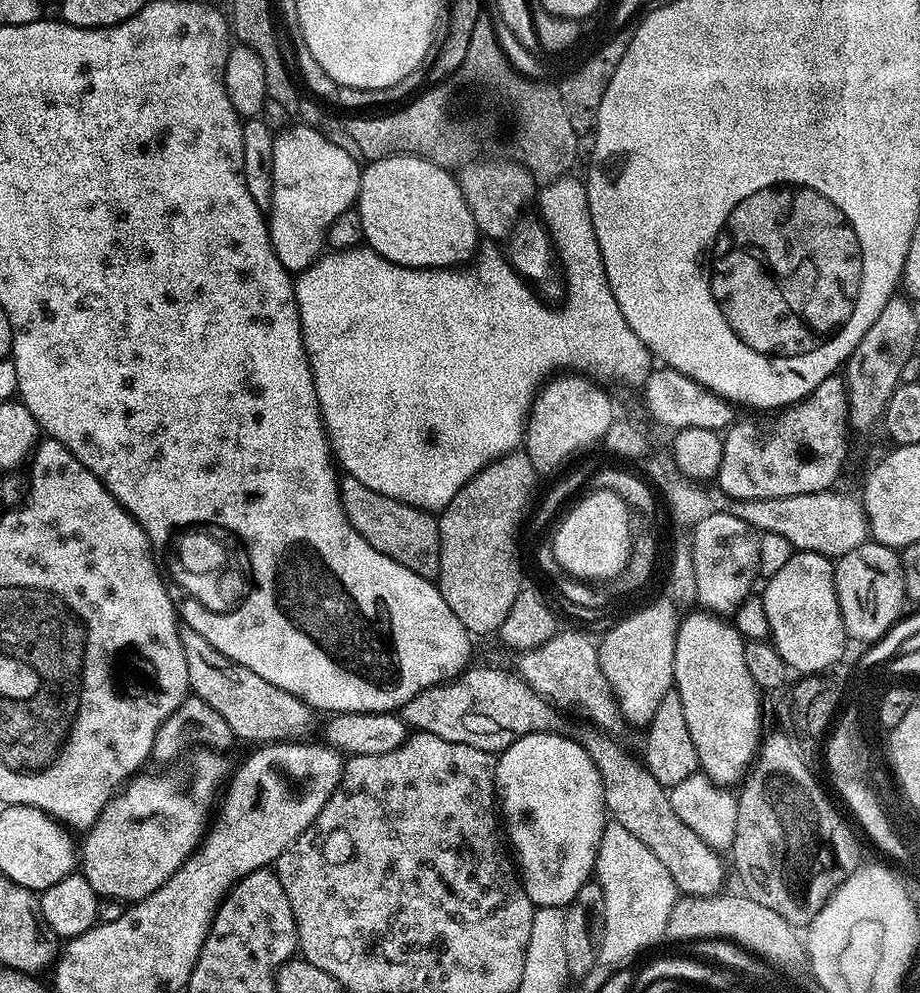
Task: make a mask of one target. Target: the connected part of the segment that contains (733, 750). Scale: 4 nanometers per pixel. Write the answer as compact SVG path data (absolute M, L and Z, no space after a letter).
M697 611L690 613L685 620L683 617L676 630L674 691L682 698L682 714L686 714L686 726L690 730L690 738L694 738L694 746L698 750L703 775L709 776L718 784L732 786L732 783L735 785L747 773L762 738L761 693L746 670L744 653L746 641L740 635L736 625L711 611Z

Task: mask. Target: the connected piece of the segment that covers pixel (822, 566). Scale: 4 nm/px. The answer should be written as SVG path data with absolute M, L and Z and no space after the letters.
M793 551L790 562L778 570L778 574L767 577L768 584L762 589L766 618L770 618L770 642L782 654L789 669L796 674L824 674L844 656L844 643L850 637L844 630L842 610L838 606L836 593L836 569L833 561L822 554Z

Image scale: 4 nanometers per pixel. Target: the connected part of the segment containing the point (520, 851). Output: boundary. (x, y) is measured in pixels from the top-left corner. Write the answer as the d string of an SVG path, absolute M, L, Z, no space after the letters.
M549 730L547 732L531 732L530 734L526 734L522 738L518 738L511 746L505 748L503 752L499 753L496 760L495 774L498 800L502 805L502 820L506 825L506 840L510 845L511 851L514 853L514 860L518 865L518 875L524 885L526 894L530 897L536 908L558 907L566 909L575 894L578 893L578 890L582 888L584 883L590 880L596 866L596 848L600 844L606 823L604 782L600 778L600 771L594 766L587 747L581 741L579 744L578 741L571 740L568 736L559 736L555 730Z

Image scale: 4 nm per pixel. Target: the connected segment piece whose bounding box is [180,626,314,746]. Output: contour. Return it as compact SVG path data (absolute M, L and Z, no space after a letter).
M181 627L182 650L186 654L186 674L191 695L202 698L206 706L218 710L226 726L230 726L237 741L249 740L252 746L263 746L273 742L296 742L312 728L314 709L286 690L258 678L254 670L246 670L238 662L226 658L222 650L214 650L198 630Z

